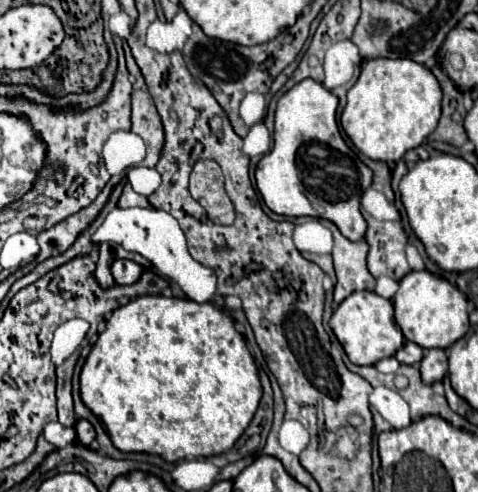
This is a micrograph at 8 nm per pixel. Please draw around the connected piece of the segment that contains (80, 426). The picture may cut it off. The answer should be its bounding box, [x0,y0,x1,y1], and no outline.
[74,419,96,447]

